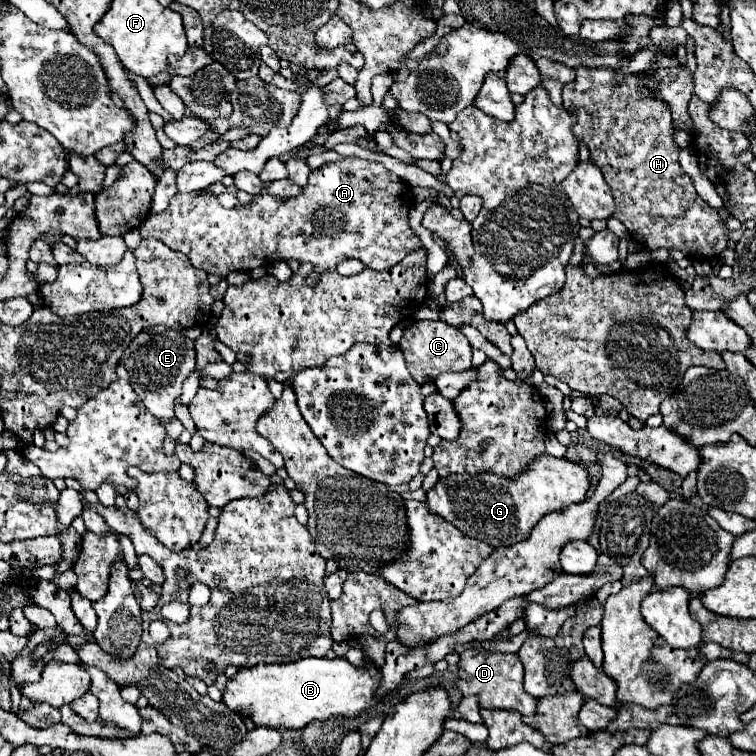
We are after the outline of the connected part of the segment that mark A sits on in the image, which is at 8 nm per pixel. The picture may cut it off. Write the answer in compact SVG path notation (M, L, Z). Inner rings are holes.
M343 158L339 162L325 164L317 172L311 172L309 184L303 188L303 194L285 200L271 194L259 194L255 196L253 204L225 210L223 206L219 206L217 198L207 194L205 190L201 190L199 194L177 192L165 212L147 216L143 226L139 226L139 234L143 238L163 240L169 248L187 254L195 268L209 274L219 274L221 278L225 278L233 270L249 272L257 266L265 266L269 262L285 262L289 258L299 260L301 264L313 264L315 272L335 270L337 264L345 258L357 258L373 270L389 270L409 252L421 248L419 236L409 228L411 206L411 186L389 172L383 164L361 158Z

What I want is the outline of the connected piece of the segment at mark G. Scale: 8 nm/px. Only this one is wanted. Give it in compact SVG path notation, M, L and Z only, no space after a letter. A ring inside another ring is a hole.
M545 454L535 458L535 462L515 478L497 474L453 474L451 478L441 478L435 488L427 492L427 506L433 514L443 516L471 538L501 548L529 538L531 530L545 514L561 512L569 504L583 502L589 484L585 466Z

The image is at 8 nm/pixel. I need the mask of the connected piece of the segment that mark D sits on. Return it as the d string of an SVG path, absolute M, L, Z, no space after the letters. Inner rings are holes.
M467 649L460 654L459 680L457 690L463 696L475 694L479 698L481 708L501 708L501 710L517 710L523 716L535 714L537 698L531 698L523 690L523 664L517 654L497 654L497 652L477 652Z

